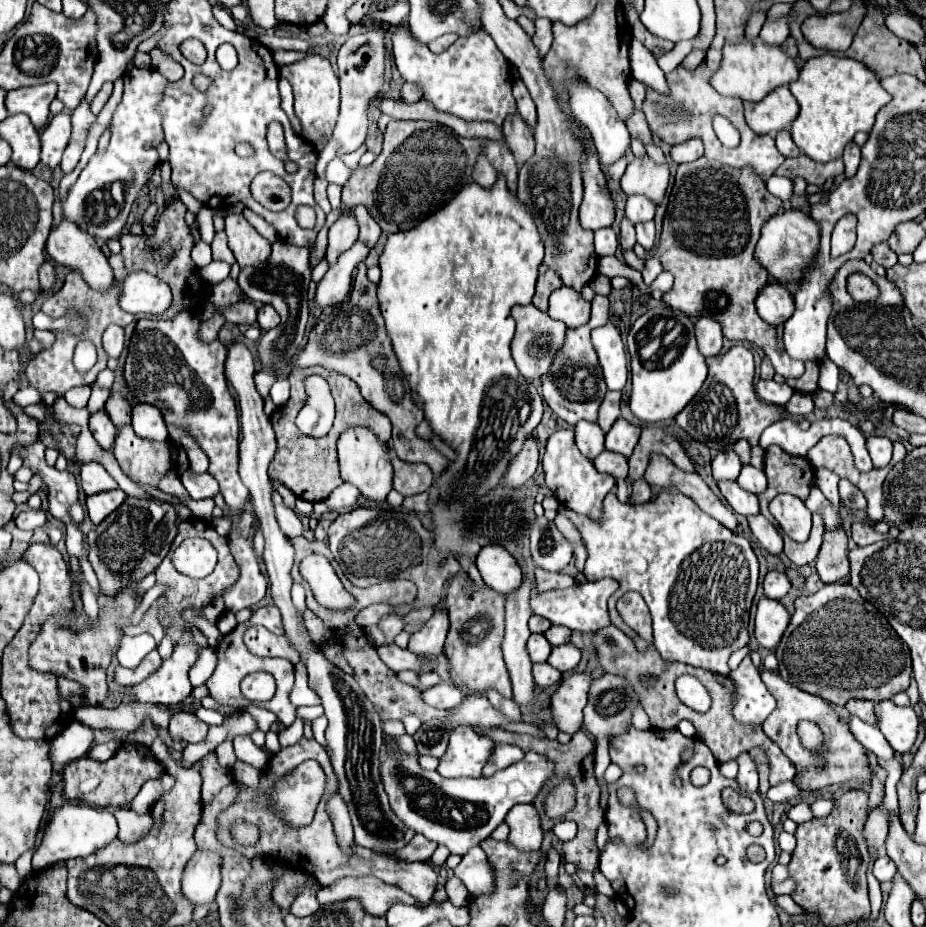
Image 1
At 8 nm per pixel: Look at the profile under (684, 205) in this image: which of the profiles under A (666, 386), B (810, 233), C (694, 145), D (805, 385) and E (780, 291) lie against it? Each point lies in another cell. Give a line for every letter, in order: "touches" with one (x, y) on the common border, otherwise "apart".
A: touches (677, 309)
B: touches (756, 245)
C: touches (690, 161)
D: touches (800, 375)
E: touches (763, 319)

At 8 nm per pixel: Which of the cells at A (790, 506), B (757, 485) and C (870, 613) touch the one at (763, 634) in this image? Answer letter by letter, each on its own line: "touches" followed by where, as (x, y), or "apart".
A: apart
B: apart
C: touches (783, 632)

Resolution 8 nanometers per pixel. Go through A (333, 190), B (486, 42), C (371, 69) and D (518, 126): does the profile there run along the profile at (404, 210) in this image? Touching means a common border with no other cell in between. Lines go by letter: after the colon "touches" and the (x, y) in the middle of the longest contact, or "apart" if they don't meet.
A: touches (341, 200)
B: touches (459, 116)
C: touches (373, 98)
D: touches (503, 133)

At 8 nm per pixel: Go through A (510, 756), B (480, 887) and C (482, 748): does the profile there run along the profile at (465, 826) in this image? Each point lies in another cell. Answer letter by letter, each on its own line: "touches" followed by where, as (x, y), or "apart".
A: touches (506, 767)
B: touches (470, 849)
C: touches (457, 777)

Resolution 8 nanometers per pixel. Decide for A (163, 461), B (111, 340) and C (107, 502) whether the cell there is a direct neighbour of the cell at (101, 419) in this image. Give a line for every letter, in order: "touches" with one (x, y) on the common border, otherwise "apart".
A: touches (114, 439)
B: apart
C: apart

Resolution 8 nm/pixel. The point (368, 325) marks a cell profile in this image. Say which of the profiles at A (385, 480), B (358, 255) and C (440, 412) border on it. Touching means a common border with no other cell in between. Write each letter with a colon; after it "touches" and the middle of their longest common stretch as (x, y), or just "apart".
A: touches (391, 447)
B: touches (348, 295)
C: touches (396, 355)

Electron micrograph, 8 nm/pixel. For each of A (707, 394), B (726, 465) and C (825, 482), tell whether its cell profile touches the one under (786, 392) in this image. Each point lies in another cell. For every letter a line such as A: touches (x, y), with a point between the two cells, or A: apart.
A: touches (763, 400)
B: apart
C: apart

